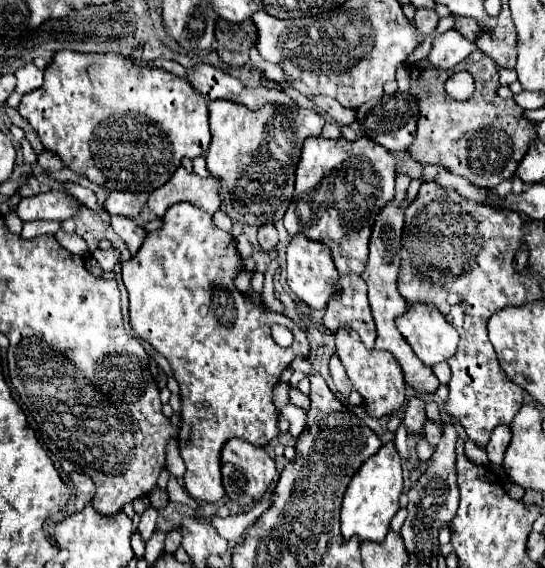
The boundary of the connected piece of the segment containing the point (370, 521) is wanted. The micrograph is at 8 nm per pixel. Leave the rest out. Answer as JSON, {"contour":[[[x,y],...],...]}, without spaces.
{"contour":[[[393,443],[383,445],[377,455],[369,457],[353,475],[341,507],[341,535],[345,541],[359,537],[361,541],[383,541],[393,515],[399,511],[399,495],[403,491],[401,459]]]}

